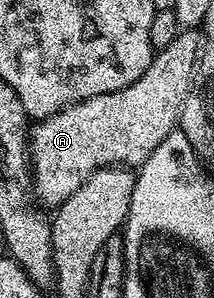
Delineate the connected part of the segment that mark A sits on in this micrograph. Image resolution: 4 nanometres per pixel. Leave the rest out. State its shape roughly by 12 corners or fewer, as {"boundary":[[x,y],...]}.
{"boundary":[[198,32],[31,127],[36,202],[140,168],[178,130]]}

